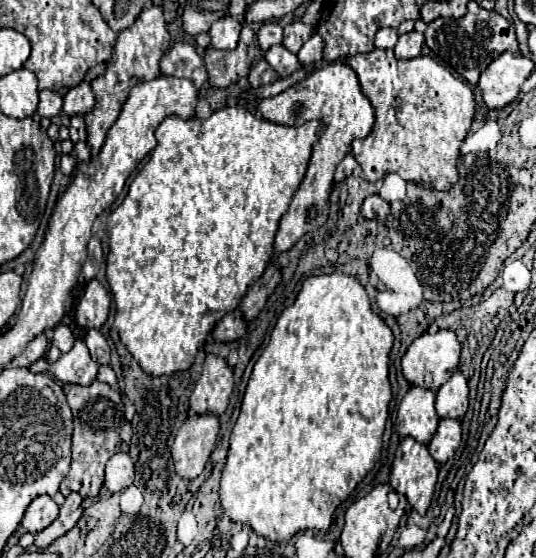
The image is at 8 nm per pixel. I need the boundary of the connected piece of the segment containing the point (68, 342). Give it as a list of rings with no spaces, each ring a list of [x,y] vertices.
[[[59,325],[55,329],[55,333],[53,333],[53,341],[51,343],[57,345],[61,349],[61,353],[67,353],[75,345],[75,337],[73,337],[73,333],[71,333],[71,329],[67,325]]]

